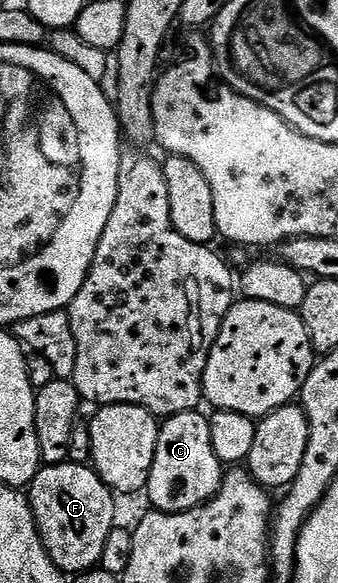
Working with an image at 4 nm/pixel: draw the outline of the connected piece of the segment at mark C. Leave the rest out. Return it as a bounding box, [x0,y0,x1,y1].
[146,411,222,512]

